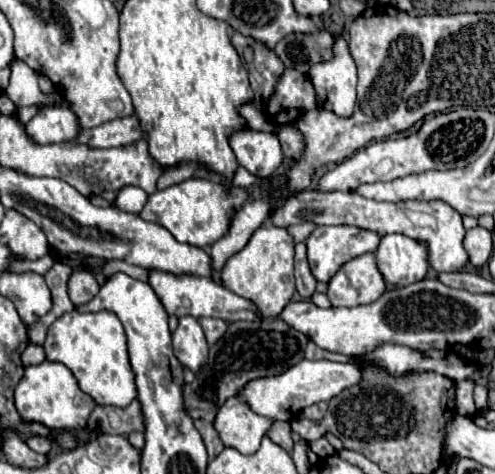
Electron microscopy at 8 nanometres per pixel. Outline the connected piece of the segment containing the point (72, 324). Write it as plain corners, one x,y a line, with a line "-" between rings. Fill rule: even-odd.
111,311
65,313
49,327
43,349
49,361
63,363
75,375
79,389
89,397
93,397
97,405
125,407
137,397
137,389
133,393
135,381
127,357
125,331
115,313

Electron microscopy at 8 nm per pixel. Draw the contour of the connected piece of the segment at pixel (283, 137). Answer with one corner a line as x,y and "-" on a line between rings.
291,125
283,127
283,129
277,133
277,137
279,137
279,141
281,141
283,155
285,155
287,159
299,159
299,157
301,157
301,153
303,153
303,137
301,137
301,133
299,133
295,127
291,127

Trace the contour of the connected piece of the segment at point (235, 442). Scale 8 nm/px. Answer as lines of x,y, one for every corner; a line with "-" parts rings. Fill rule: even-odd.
231,397
219,409
213,425
225,447
251,455
261,447
261,439
269,433
273,423
275,421
269,421
269,417
253,413
253,409
249,409
239,397

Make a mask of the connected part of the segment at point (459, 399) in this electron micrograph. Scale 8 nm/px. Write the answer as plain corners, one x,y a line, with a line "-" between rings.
467,379
467,381
461,381
457,383
457,393
455,393
455,407
457,407
457,413
459,415
475,415
477,409
475,409
475,403
473,403
473,381

